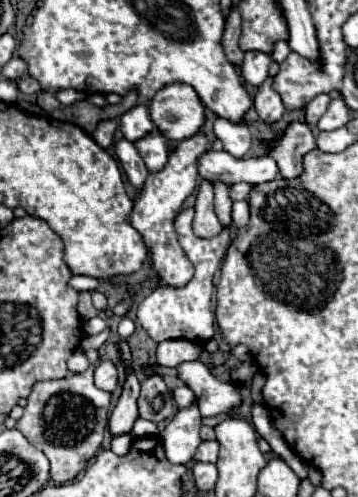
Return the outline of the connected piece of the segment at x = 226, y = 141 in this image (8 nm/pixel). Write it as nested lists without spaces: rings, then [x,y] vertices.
[[[218,117],[216,123],[214,123],[214,133],[222,141],[226,153],[230,153],[236,159],[246,157],[252,137],[250,137],[250,131],[248,131],[248,127],[244,123],[242,125],[234,125],[228,119]]]

